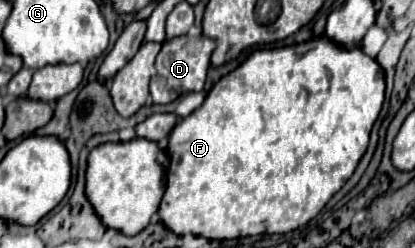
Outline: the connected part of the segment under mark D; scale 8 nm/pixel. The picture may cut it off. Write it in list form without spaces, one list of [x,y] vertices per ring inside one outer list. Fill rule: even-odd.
[[[182,35],[182,37],[174,37],[162,43],[162,51],[156,57],[156,75],[150,79],[150,95],[154,99],[154,103],[172,103],[174,99],[178,99],[182,93],[190,93],[190,91],[202,91],[204,81],[206,81],[206,73],[210,67],[210,55],[216,47],[216,41],[204,35],[198,37],[190,37],[190,35]]]

